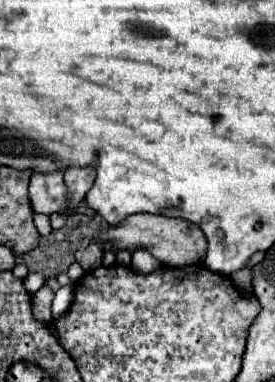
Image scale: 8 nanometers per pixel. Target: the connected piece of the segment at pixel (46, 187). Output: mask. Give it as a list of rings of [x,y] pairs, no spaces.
[[[63,169],[51,173],[33,173],[29,183],[29,199],[35,213],[51,215],[69,209],[69,193],[63,173]]]

